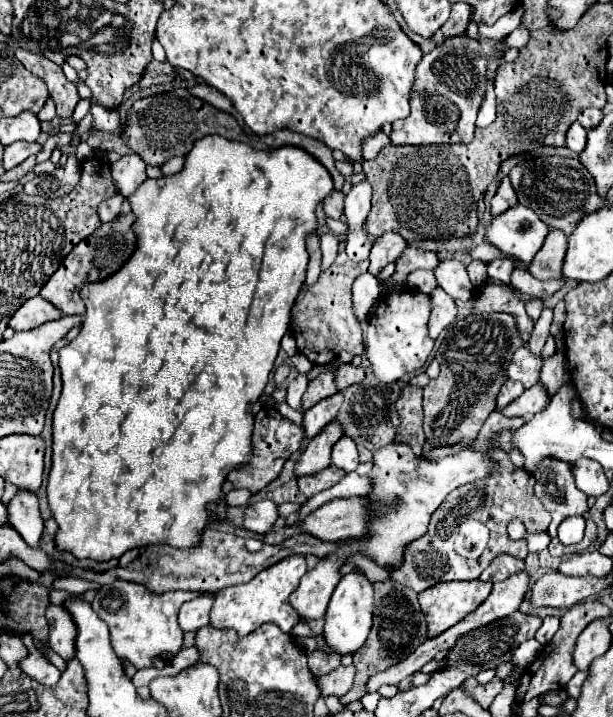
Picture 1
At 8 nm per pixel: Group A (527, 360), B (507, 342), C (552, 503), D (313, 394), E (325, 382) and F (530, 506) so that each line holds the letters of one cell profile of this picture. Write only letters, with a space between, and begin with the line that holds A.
A
B
C
D E
F

